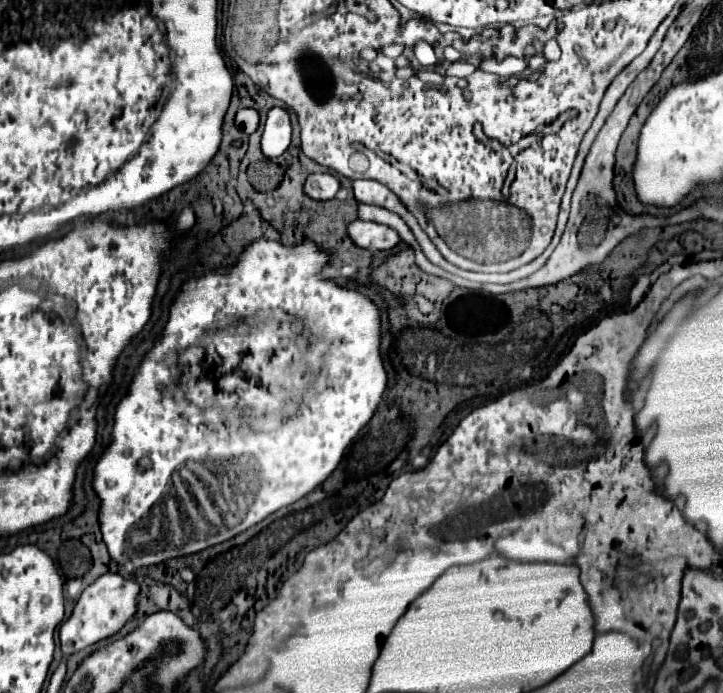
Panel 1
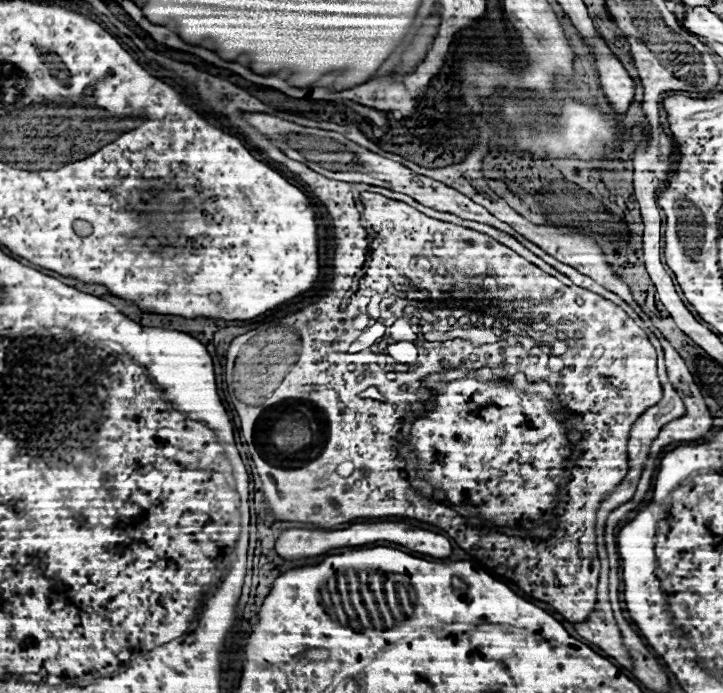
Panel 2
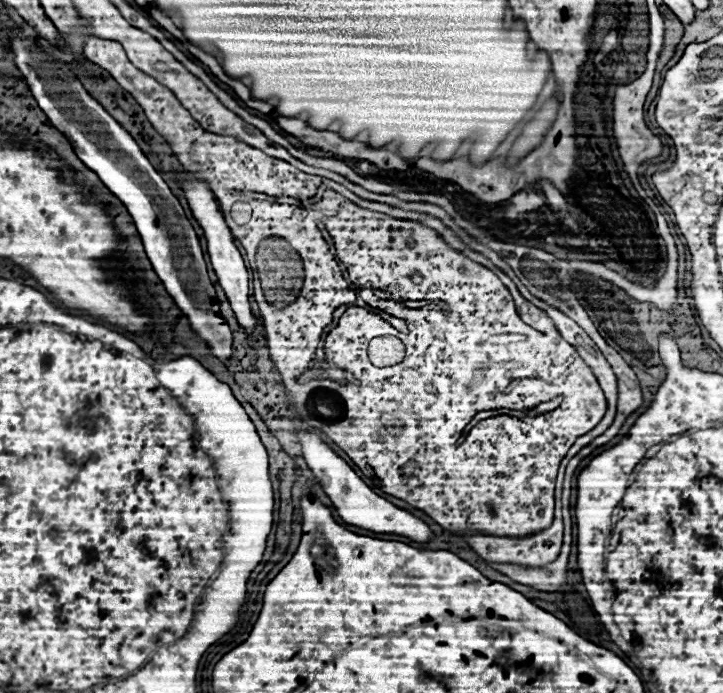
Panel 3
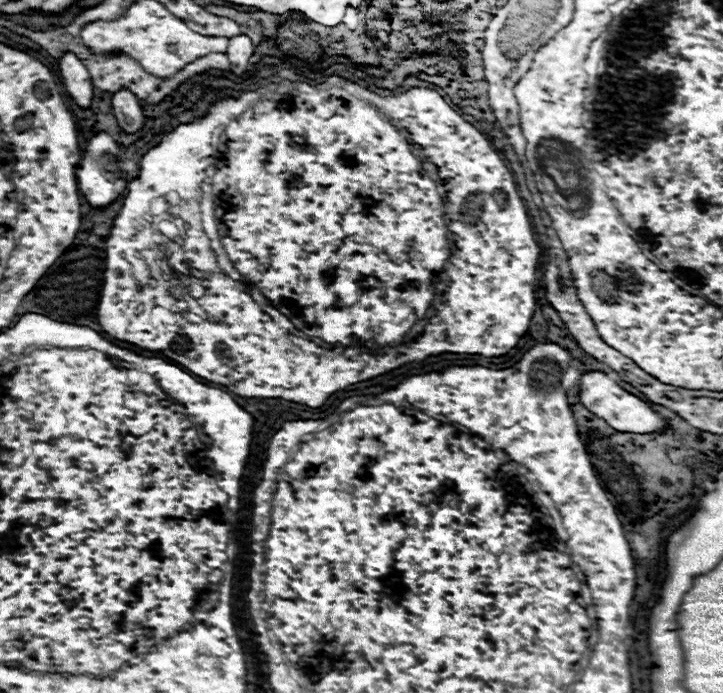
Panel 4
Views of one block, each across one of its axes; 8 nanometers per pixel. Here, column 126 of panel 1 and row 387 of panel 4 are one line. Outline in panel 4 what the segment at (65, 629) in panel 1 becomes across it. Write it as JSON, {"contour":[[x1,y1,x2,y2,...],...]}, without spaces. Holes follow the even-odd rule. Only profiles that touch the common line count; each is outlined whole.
{"contour":[[588,372,580,378,580,402,594,412,596,416,604,418,614,430,618,432,636,432,636,434,650,434,666,428,664,418,660,418,652,408,642,402,640,398,628,394,624,388,620,388,616,382,612,382,606,374,602,372]]}

